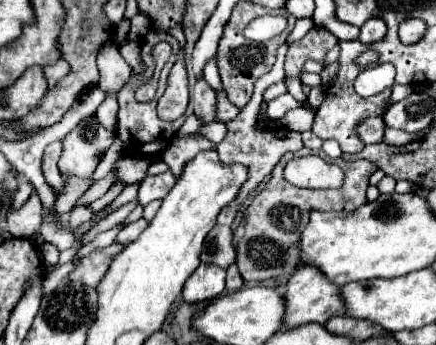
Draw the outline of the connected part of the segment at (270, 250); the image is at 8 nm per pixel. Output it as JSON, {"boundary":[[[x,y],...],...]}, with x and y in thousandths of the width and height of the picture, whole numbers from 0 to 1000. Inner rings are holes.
{"boundary":[[[688,432],[679,449],[670,449],[670,443],[656,443],[647,461],[642,461],[642,472],[633,478],[633,490],[624,496],[624,519],[610,530],[610,542],[583,571],[583,583],[569,594],[569,606],[560,612],[560,641],[550,646],[550,658],[537,670],[537,716],[541,716],[541,768],[546,768],[546,780],[550,780],[550,797],[555,797],[555,809],[560,814],[606,814],[606,809],[628,809],[628,803],[638,803],[638,797],[647,797],[647,791],[670,791],[683,768],[688,768],[688,745],[683,745],[683,693],[688,693],[688,675],[693,675],[693,664],[702,658],[702,646],[706,646],[706,617],[713,612],[782,612],[784,617],[798,617],[812,612],[812,606],[821,606],[826,594],[835,594],[839,588],[839,548],[844,548],[844,519],[849,519],[849,507],[853,507],[853,496],[858,496],[858,478],[849,472],[849,467],[789,467],[789,461],[757,461],[757,455],[748,455],[743,449],[743,438],[734,438],[734,455],[739,461],[748,461],[752,472],[771,472],[775,484],[784,484],[789,490],[789,501],[794,501],[794,519],[789,519],[789,536],[784,536],[784,548],[752,548],[752,554],[716,554],[716,548],[688,548],[688,542],[674,542],[674,536],[665,536],[656,519],[651,519],[651,507],[647,507],[647,496],[651,496],[651,484],[656,484],[656,472],[665,467],[665,461],[674,461],[674,455],[693,455],[693,449],[716,449],[706,432]],[[633,606],[651,606],[651,617],[656,623],[647,623],[647,612],[642,612],[642,629],[656,629],[656,635],[633,635],[628,629],[628,617],[624,612],[633,612]]]}

